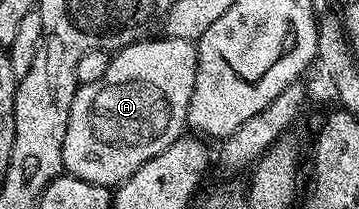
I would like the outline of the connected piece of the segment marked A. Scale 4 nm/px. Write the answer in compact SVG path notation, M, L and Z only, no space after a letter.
M165 35L159 37L159 41L143 39L141 41L133 41L131 45L125 45L124 48L117 50L117 52L111 56L105 81L97 81L96 83L78 86L72 99L72 111L68 115L68 131L64 135L64 147L62 148L62 168L69 176L79 177L88 183L117 187L121 185L123 181L128 180L144 163L148 163L153 157L160 155L160 151L164 151L170 144L183 136L184 130L187 128L186 108L188 107L190 96L194 90L194 76L198 70L198 51L195 42Z

